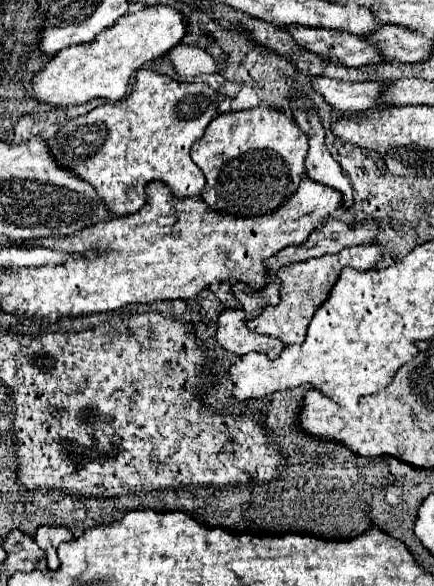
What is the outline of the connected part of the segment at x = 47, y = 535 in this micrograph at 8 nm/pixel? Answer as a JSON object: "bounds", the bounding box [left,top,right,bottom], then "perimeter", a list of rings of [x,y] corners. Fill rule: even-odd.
{"bounds":[34,526,72,570],"perimeter":[[[40,526],[34,534],[34,540],[36,544],[46,552],[46,558],[48,558],[48,568],[50,570],[56,570],[60,566],[60,560],[56,556],[56,548],[62,544],[62,542],[68,542],[72,540],[72,532],[66,528],[66,526]]]}

